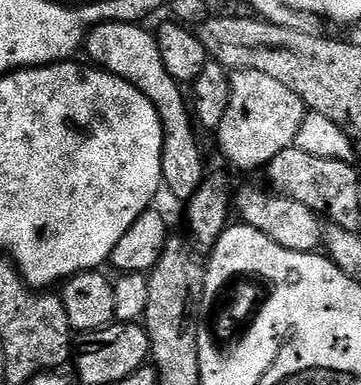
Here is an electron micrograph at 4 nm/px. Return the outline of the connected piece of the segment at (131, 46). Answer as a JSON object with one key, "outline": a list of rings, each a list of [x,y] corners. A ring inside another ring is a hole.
{"outline":[[[107,22],[94,28],[82,47],[83,53],[88,53],[87,61],[93,67],[104,70],[108,74],[126,80],[154,108],[162,124],[162,183],[165,191],[169,190],[176,198],[187,200],[198,192],[198,188],[206,181],[204,174],[204,154],[200,151],[200,142],[196,139],[197,127],[194,125],[194,115],[190,109],[189,99],[182,91],[181,83],[166,72],[166,64],[162,64],[162,52],[158,52],[158,40],[155,33],[140,24],[118,24]],[[193,126],[193,127],[192,127]],[[196,129],[196,130],[195,130]]]}

